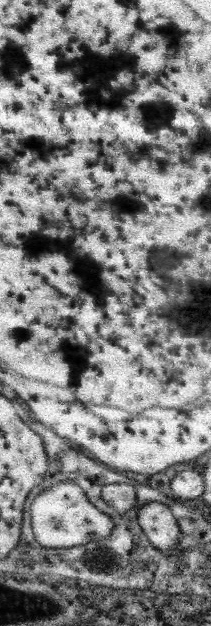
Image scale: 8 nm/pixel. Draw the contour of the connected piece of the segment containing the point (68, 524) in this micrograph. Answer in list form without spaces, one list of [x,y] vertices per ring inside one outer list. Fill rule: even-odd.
[[[60,482],[60,484],[54,484],[50,490],[42,492],[32,506],[32,516],[34,516],[32,524],[34,524],[36,538],[46,548],[82,546],[92,540],[105,540],[116,532],[112,517],[96,508],[85,490],[76,486],[76,482]]]

